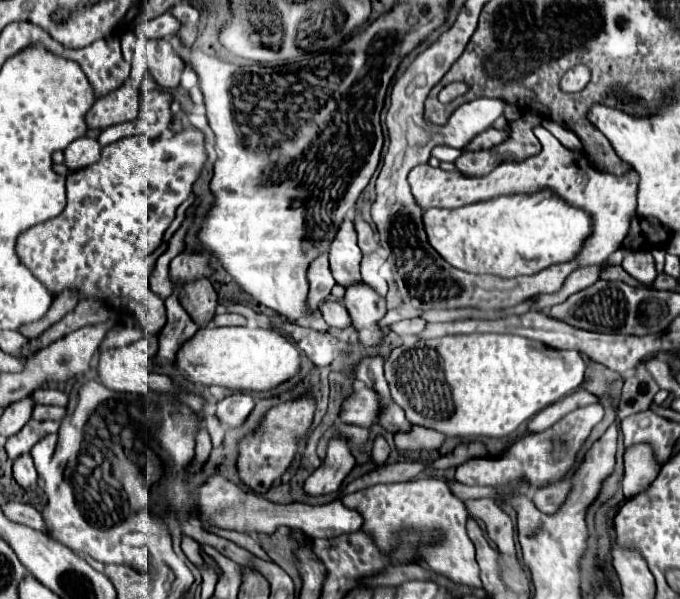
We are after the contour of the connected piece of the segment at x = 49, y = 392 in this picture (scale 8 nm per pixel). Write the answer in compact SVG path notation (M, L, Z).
M38 389L32 393L32 397L34 397L34 403L40 403L40 405L66 407L66 403L68 403L68 395L58 389Z

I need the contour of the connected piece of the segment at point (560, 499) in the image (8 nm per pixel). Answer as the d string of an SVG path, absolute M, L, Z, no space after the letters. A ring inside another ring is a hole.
M568 479L556 481L556 483L548 483L546 487L538 487L534 493L534 505L542 511L542 513L554 513L566 499L570 491L570 483Z

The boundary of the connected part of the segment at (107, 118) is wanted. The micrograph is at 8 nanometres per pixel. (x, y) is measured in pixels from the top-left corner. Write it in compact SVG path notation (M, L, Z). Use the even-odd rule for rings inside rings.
M122 85L120 89L98 99L86 113L86 125L90 129L106 129L116 123L134 121L138 117L140 91Z

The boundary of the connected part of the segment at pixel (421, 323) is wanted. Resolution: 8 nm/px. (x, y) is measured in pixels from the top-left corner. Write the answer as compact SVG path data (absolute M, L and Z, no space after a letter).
M419 317L401 321L402 323L397 322L391 330L396 331L396 334L404 340L416 336L426 325L426 321Z

